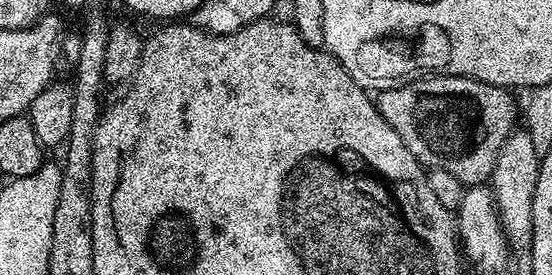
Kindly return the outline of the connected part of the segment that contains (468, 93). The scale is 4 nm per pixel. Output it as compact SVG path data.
M425 76L418 80L404 82L397 88L382 89L377 103L379 113L401 134L401 142L409 146L412 154L420 164L428 169L449 170L453 178L460 180L464 186L483 186L490 181L497 154L511 132L516 131L515 100L506 88L498 88L473 78L464 76Z

